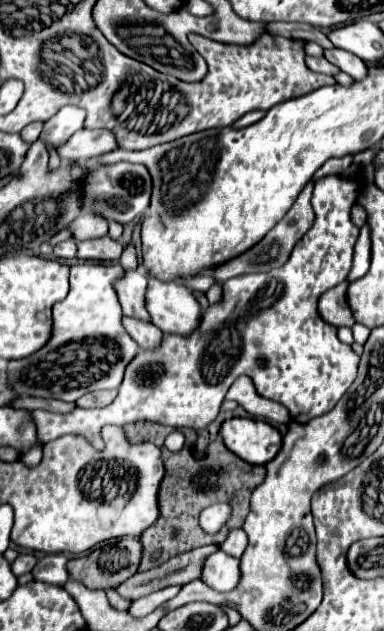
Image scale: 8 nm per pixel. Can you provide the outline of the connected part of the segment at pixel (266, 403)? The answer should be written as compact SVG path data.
M239 376L227 396L227 400L235 400L241 408L245 408L251 416L257 416L257 418L265 418L265 420L271 420L271 422L279 422L279 424L289 424L291 422L291 416L287 412L285 406L273 402L273 400L265 400L261 398L257 392L255 392L255 386L251 382L249 376Z

